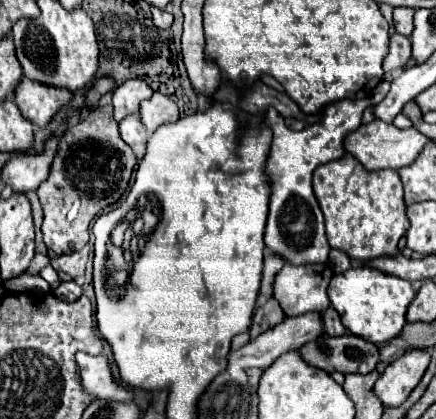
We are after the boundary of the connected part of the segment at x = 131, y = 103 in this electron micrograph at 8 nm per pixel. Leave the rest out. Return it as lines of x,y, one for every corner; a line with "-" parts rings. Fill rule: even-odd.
128,80
128,82
120,84
112,92
112,104
114,104
116,122
122,122
124,118
128,118
132,114
138,114
140,104
144,100
150,100
152,94
154,94
152,88
142,80

